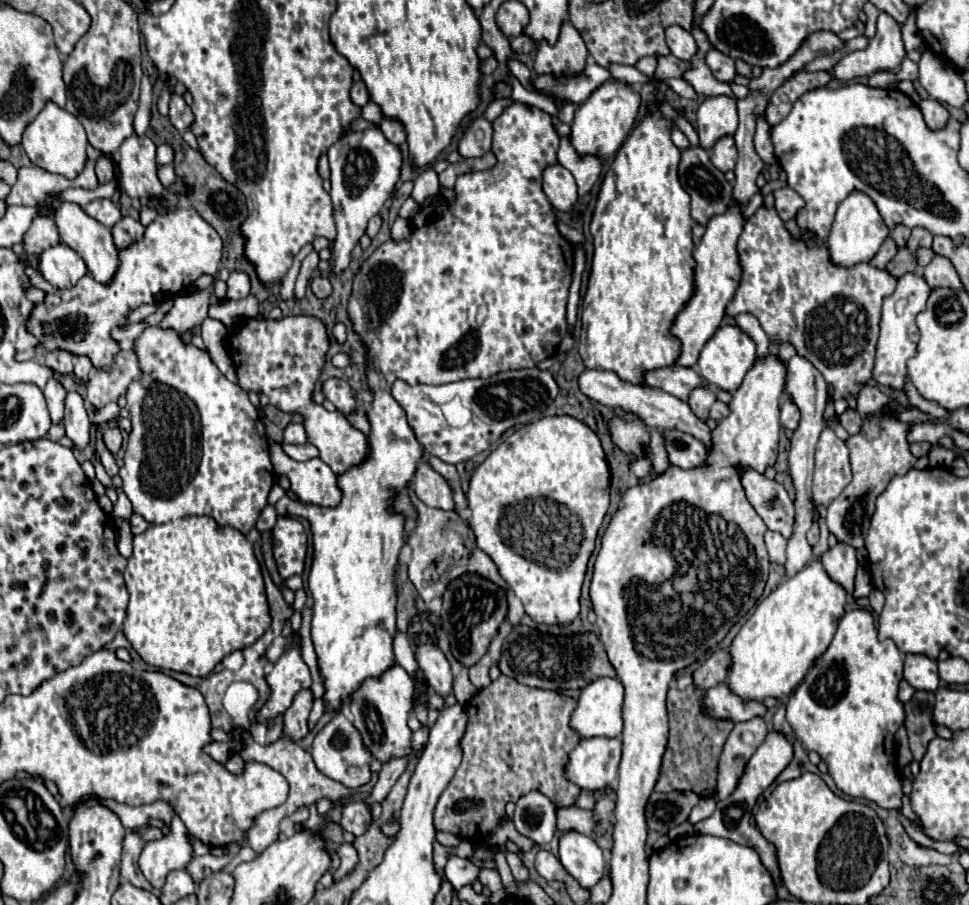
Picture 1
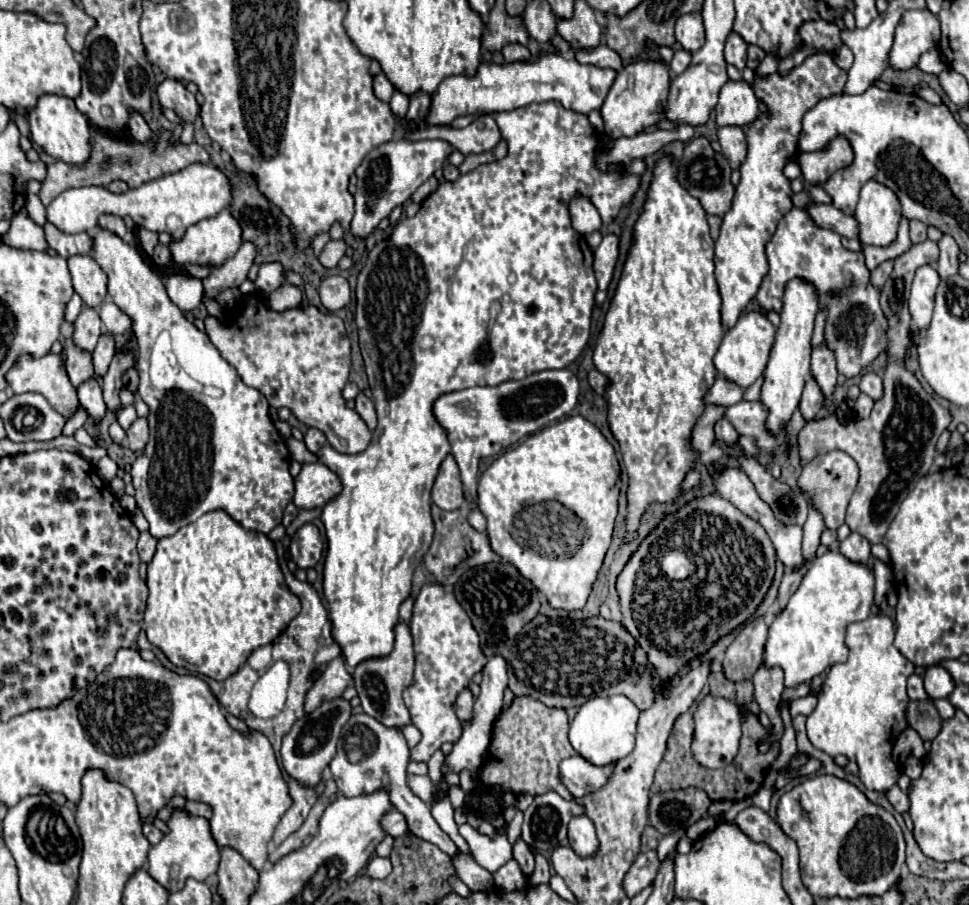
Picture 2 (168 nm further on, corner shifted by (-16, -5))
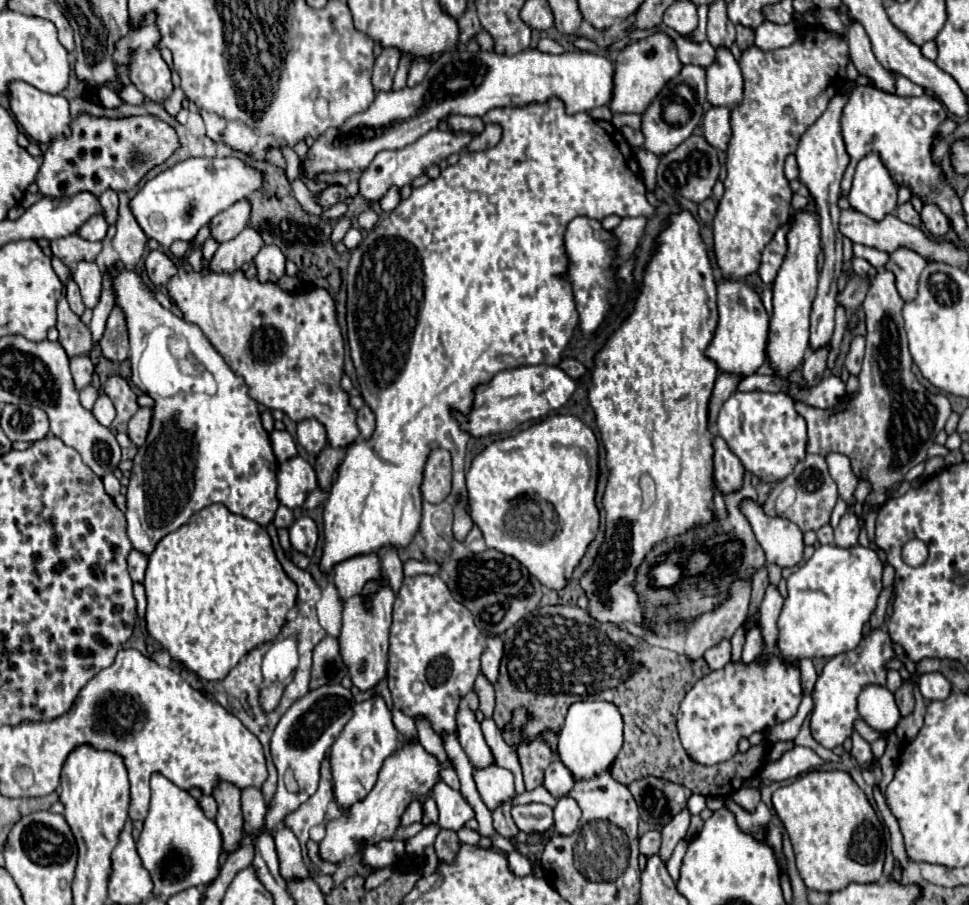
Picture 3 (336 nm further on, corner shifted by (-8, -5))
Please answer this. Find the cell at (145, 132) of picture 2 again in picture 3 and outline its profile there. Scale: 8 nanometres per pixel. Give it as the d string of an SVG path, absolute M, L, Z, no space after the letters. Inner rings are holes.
M112 86L100 88L98 98L100 98L100 102L104 104L104 108L118 108L118 106L122 104L122 98L116 94L116 90L114 90Z

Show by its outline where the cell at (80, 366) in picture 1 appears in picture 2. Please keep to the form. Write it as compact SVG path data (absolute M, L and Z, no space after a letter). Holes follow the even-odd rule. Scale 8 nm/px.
M104 332L92 352L94 356L94 372L96 376L104 376L104 372L108 370L110 362L112 362L112 356L114 356L114 334L110 332Z

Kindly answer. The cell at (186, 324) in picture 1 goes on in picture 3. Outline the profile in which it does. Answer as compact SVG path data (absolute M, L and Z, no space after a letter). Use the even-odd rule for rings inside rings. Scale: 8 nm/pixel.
M244 228L240 232L240 236L236 236L230 242L224 242L218 246L214 258L210 260L210 272L214 274L232 274L236 270L240 270L240 266L244 262L250 262L260 248L264 246L264 242L260 240L260 234L252 228Z

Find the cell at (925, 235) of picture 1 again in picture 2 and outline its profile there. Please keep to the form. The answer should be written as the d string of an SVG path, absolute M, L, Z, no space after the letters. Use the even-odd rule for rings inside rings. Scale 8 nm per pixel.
M926 240L922 244L912 246L908 252L904 252L902 256L898 256L894 260L894 270L890 274L890 278L886 280L886 284L880 288L880 306L884 308L884 314L888 316L888 352L886 352L886 370L882 376L884 382L884 394L880 400L874 402L874 408L870 412L870 418L862 420L846 420L840 422L838 418L818 418L818 420L808 420L804 424L804 428L798 434L798 448L800 448L800 464L808 464L812 458L830 452L830 450L842 450L846 454L850 454L858 468L860 468L860 482L856 486L856 492L850 498L848 504L848 514L846 514L846 524L850 526L852 532L862 534L864 538L868 538L872 544L882 542L888 524L894 520L902 500L908 496L908 492L916 486L916 482L928 474L934 458L936 458L936 442L940 438L940 434L950 426L952 422L952 414L948 408L940 406L934 396L930 396L922 384L918 382L918 378L906 370L906 360L908 360L908 352L912 350L912 338L908 332L908 324L910 324L910 312L908 312L908 296L910 296L910 284L914 278L914 272L918 266L922 264L936 264L938 260L938 244L932 240Z

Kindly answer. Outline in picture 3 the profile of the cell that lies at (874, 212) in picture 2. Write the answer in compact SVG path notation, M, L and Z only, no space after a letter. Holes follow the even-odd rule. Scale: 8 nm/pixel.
M868 154L856 166L848 202L854 210L880 222L896 208L898 188L876 154Z

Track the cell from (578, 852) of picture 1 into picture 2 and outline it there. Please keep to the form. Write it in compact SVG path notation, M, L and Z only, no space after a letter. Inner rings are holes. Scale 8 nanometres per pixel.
M586 814L574 816L568 824L568 840L570 846L580 854L580 856L588 856L592 852L596 852L598 848L598 838L596 838L596 830L592 820Z

